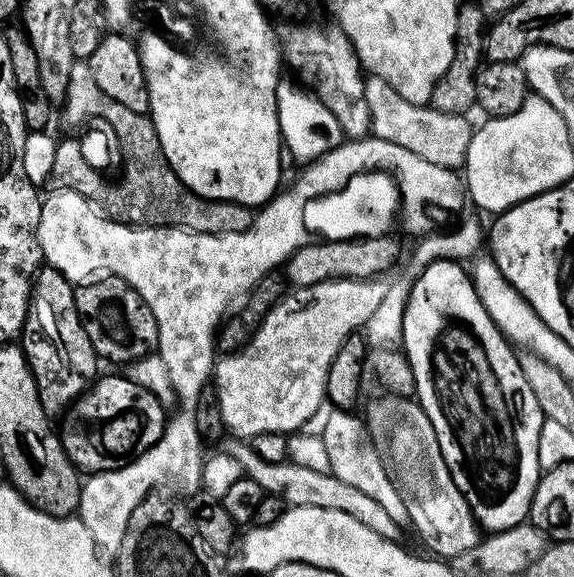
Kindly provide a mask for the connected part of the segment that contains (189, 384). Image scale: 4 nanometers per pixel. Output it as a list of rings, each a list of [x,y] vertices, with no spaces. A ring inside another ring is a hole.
[[[367,135],[361,140],[347,140],[337,145],[325,157],[311,161],[306,169],[294,182],[290,189],[283,188],[281,192],[270,198],[254,214],[254,224],[249,225],[242,233],[228,235],[212,235],[211,233],[192,233],[188,229],[177,227],[135,227],[122,225],[107,217],[91,205],[84,195],[74,190],[55,187],[50,194],[45,194],[38,223],[38,249],[41,256],[46,256],[45,264],[59,271],[70,269],[106,269],[107,274],[127,281],[130,286],[142,296],[143,303],[152,311],[158,328],[158,347],[156,356],[162,360],[168,369],[168,379],[172,379],[172,387],[176,394],[178,414],[171,416],[166,423],[162,438],[151,449],[127,461],[118,469],[95,473],[85,478],[78,504],[77,516],[82,518],[84,527],[92,535],[95,546],[99,550],[117,550],[122,542],[124,531],[128,527],[128,519],[132,511],[144,498],[151,496],[161,485],[178,485],[177,492],[182,495],[193,495],[203,488],[202,455],[203,440],[200,438],[194,422],[197,399],[210,381],[210,372],[214,369],[214,349],[216,353],[216,334],[220,326],[235,311],[241,310],[247,297],[265,277],[275,272],[274,268],[285,266],[290,256],[307,244],[308,232],[304,225],[304,205],[311,197],[323,196],[325,193],[336,192],[345,187],[353,173],[367,173],[370,170],[382,170],[393,177],[399,187],[401,197],[401,212],[414,217],[421,211],[422,205],[434,205],[446,211],[459,212],[463,206],[464,193],[461,176],[450,168],[439,167],[428,159],[420,159],[413,151],[404,151],[404,147],[396,147],[396,143],[388,143],[388,139],[380,139]]]

